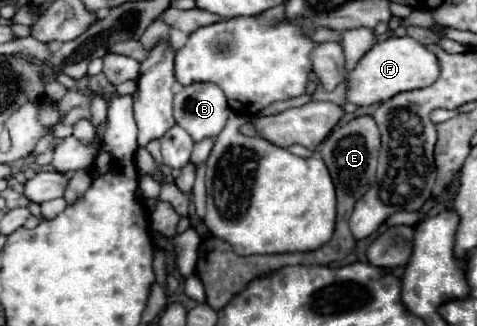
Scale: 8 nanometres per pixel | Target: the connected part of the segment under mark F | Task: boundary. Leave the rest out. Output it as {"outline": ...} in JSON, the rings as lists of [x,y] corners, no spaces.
{"outline":[[[389,37],[385,41],[375,43],[345,75],[347,91],[345,99],[353,105],[373,105],[373,103],[383,103],[391,99],[393,95],[401,91],[411,91],[411,89],[421,89],[439,77],[439,63],[437,57],[419,41],[411,37]]]}

